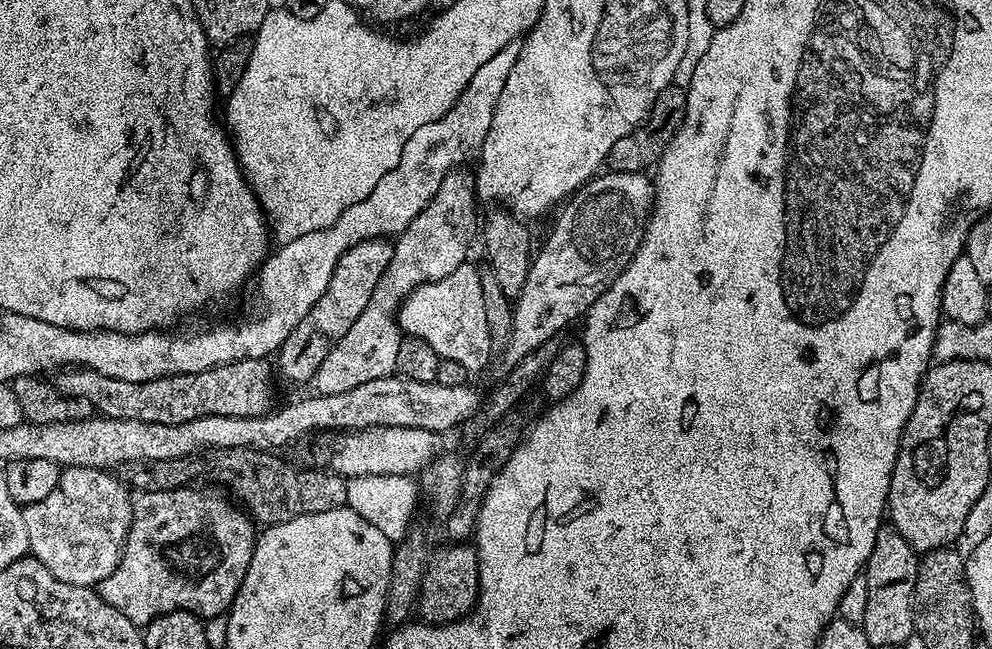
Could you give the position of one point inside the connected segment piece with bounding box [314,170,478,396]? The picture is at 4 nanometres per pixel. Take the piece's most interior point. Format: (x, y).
(436, 243)

